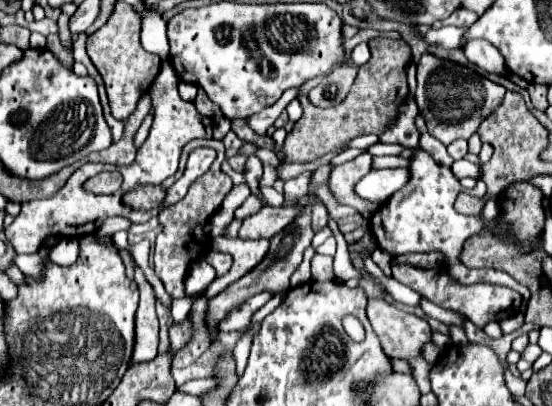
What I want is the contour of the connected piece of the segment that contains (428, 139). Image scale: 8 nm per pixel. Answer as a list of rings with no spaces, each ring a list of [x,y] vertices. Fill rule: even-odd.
[[[421,114],[417,115],[415,122],[421,133],[420,147],[428,152],[439,164],[451,167],[454,160],[448,154],[446,146],[429,134],[426,123]]]

